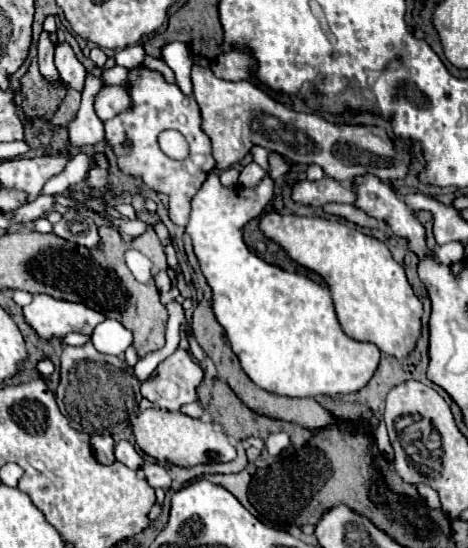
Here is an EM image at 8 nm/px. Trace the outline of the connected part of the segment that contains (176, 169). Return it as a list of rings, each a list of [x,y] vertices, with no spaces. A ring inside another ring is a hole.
[[[145,65],[129,69],[129,93],[131,109],[119,113],[105,123],[107,145],[117,157],[117,165],[125,175],[141,179],[145,187],[165,193],[169,197],[169,217],[175,225],[185,227],[191,213],[191,199],[203,185],[207,175],[213,171],[211,141],[201,133],[201,111],[193,97],[181,93],[177,85],[169,85],[159,71],[151,71]],[[165,129],[175,129],[185,135],[189,143],[189,155],[181,161],[169,159],[157,143],[157,137]],[[131,141],[131,145],[129,145]]]

